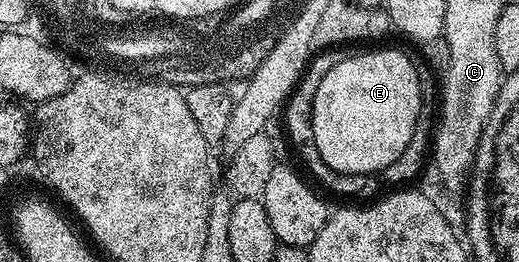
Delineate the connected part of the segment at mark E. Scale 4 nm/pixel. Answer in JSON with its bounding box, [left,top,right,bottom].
[313,50,423,175]

